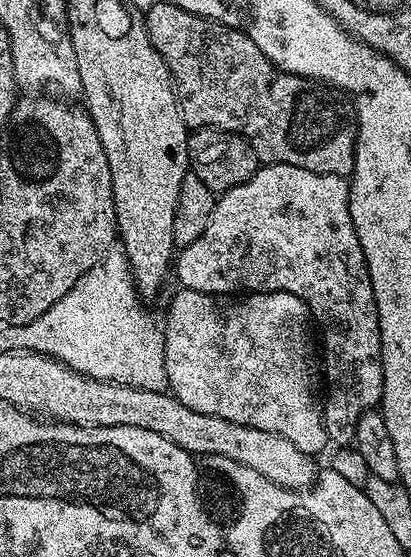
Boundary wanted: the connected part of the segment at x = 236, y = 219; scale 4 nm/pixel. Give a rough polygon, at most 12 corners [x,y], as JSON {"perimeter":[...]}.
{"perimeter":[[262,164],[175,257],[182,289],[290,293],[325,429],[383,395],[349,182]]}

